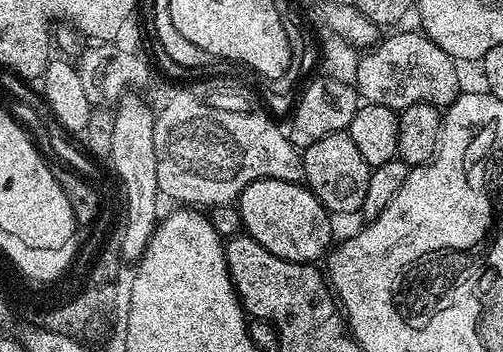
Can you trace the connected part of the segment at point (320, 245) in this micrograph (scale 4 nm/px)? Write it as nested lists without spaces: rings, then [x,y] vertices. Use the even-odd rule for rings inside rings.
[[[259,179],[246,185],[238,200],[238,206],[244,222],[243,230],[254,241],[258,241],[258,245],[270,249],[270,253],[278,257],[295,263],[315,264],[323,260],[326,252],[333,246],[333,220],[330,213],[312,196],[307,186],[300,183]]]

